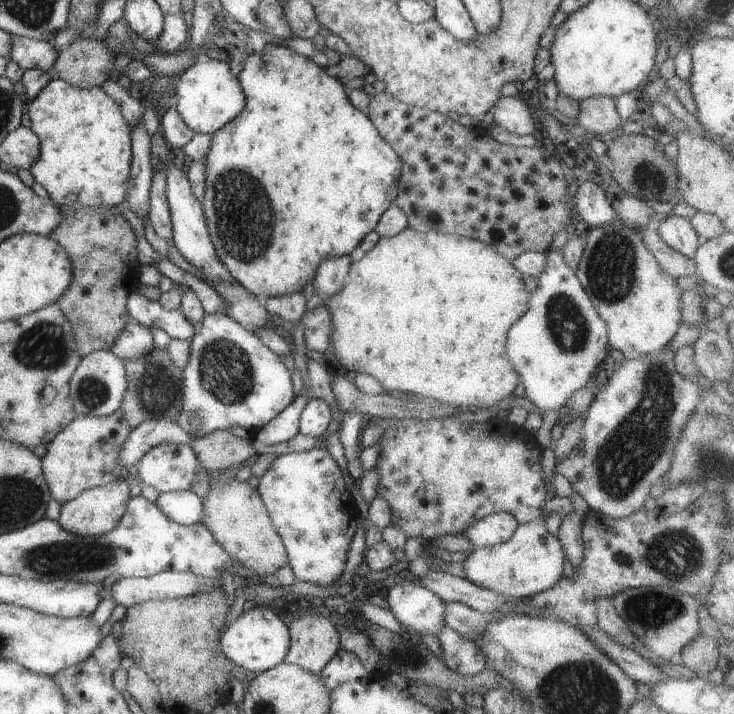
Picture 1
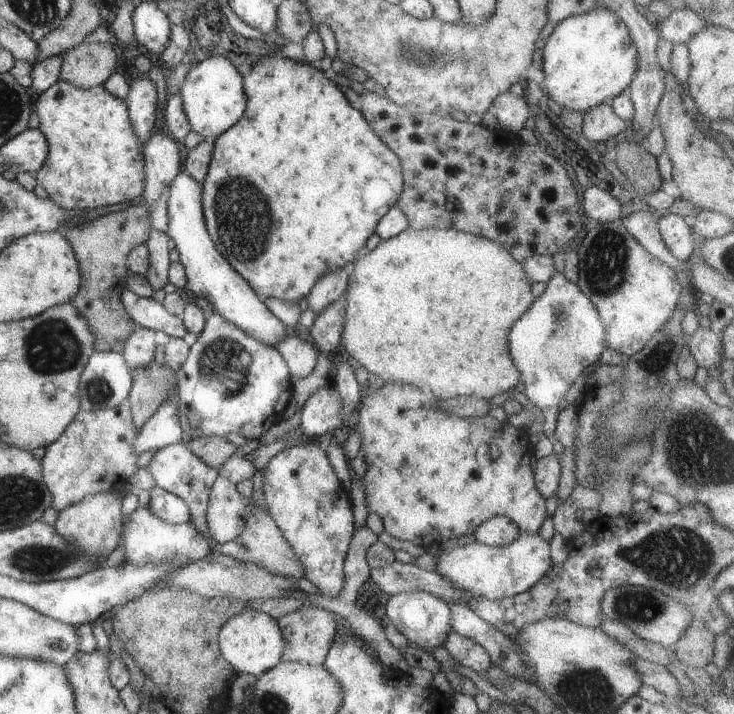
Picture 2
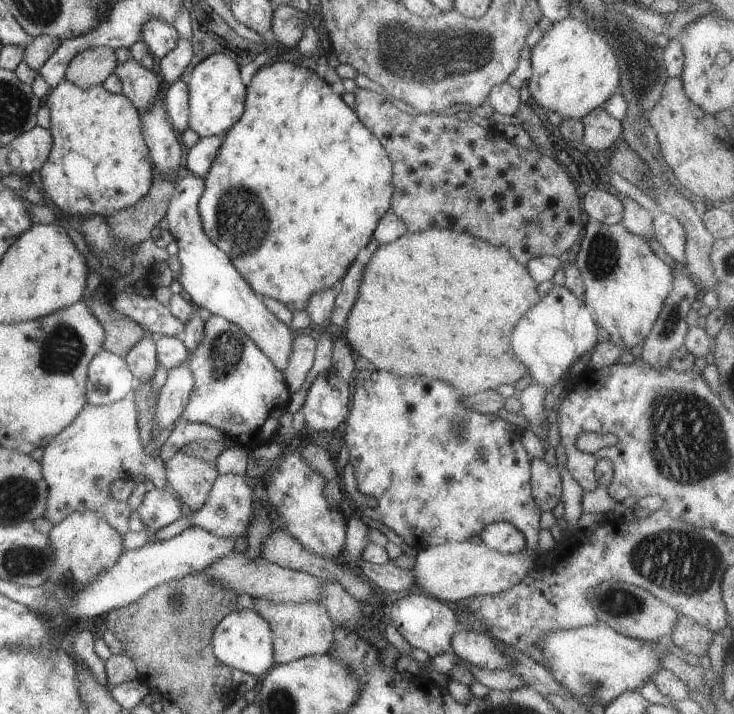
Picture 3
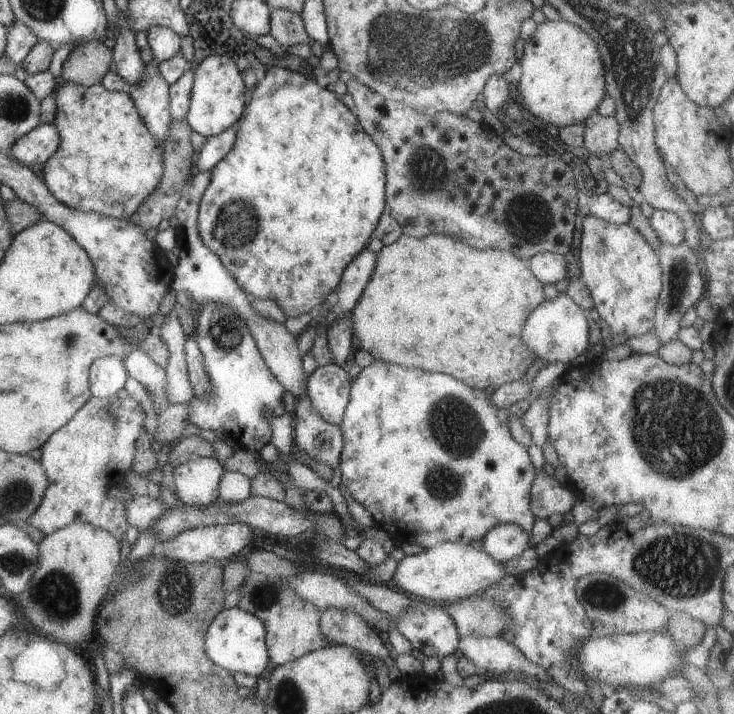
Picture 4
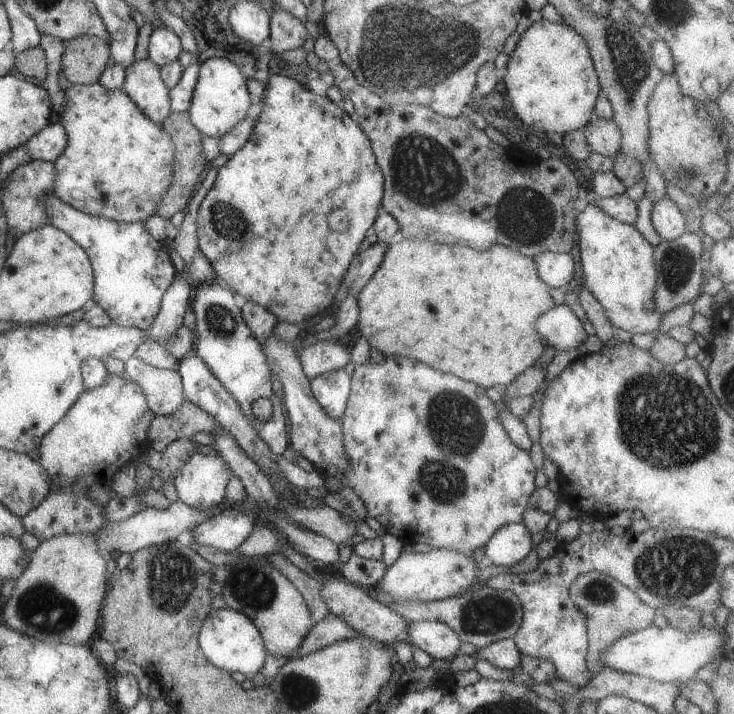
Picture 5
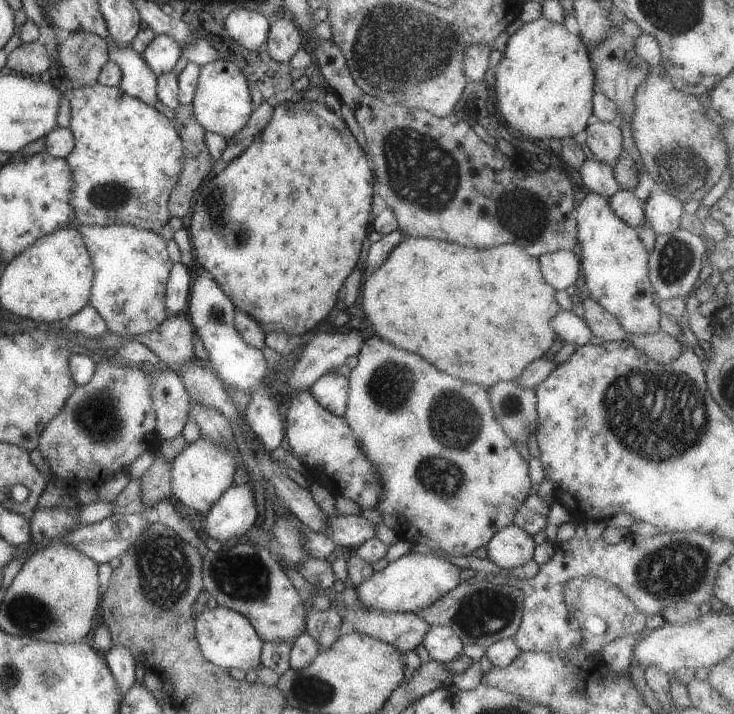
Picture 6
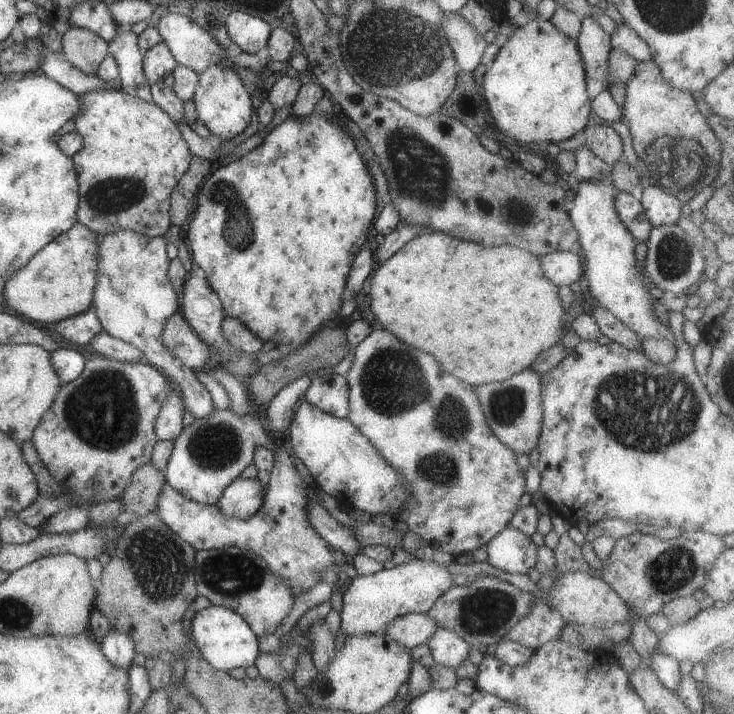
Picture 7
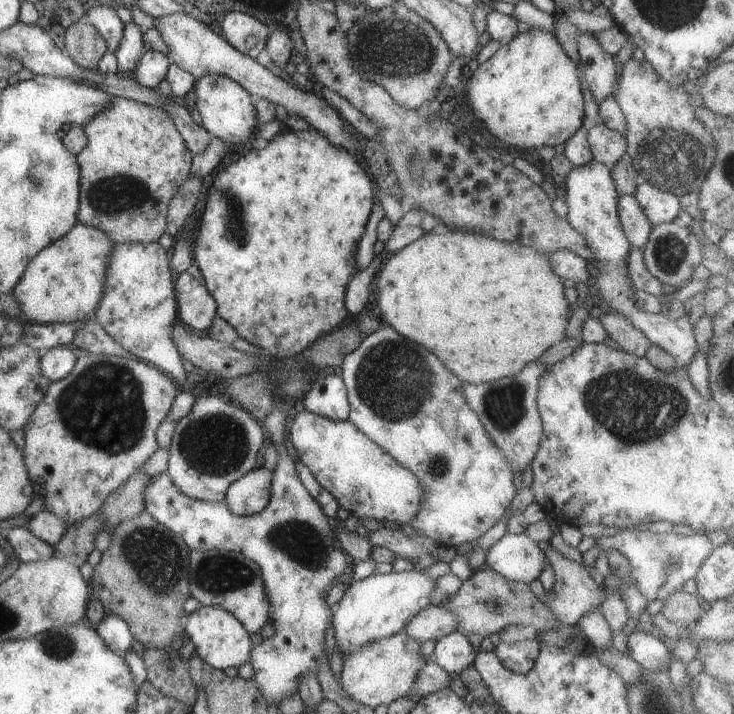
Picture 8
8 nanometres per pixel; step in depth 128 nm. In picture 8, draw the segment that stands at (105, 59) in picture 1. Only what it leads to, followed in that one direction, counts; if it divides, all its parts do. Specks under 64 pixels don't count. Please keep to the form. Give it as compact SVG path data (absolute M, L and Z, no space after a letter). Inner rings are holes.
M85 18L70 24L64 36L64 51L80 68L96 69L108 51L102 34Z

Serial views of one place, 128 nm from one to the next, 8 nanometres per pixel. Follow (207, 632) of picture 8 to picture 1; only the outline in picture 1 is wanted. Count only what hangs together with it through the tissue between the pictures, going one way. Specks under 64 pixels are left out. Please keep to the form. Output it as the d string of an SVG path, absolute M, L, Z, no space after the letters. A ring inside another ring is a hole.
M256 606L242 613L220 635L222 652L246 672L260 674L284 663L290 648L287 625L268 606Z

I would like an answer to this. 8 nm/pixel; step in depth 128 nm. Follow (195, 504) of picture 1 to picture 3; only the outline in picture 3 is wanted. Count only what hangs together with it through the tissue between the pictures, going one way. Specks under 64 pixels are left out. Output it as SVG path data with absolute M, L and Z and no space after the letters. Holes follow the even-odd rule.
M152 488L144 496L144 501L137 509L146 527L160 531L176 523L182 516L182 506L172 490Z

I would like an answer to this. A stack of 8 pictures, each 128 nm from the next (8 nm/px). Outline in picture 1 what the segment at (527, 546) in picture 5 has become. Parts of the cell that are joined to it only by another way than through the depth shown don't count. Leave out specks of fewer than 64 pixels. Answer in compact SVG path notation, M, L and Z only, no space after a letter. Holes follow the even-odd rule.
M510 513L488 514L486 518L474 522L464 536L469 538L475 548L493 547L508 542L518 525Z

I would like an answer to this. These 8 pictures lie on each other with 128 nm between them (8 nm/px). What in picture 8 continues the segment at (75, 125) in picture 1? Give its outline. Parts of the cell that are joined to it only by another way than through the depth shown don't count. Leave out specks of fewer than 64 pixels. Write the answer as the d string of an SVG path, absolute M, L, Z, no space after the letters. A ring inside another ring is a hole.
M114 97L106 110L82 126L87 145L76 155L80 168L78 223L98 228L118 243L150 244L166 232L167 210L178 188L191 175L193 154L165 110L135 100Z

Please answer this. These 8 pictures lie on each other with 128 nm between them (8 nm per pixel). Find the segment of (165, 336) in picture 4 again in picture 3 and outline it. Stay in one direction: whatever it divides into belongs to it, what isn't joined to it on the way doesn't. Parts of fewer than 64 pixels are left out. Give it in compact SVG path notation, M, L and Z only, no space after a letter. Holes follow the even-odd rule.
M186 360L179 368L168 371L168 379L157 398L153 422L159 434L180 420L194 389L194 380Z

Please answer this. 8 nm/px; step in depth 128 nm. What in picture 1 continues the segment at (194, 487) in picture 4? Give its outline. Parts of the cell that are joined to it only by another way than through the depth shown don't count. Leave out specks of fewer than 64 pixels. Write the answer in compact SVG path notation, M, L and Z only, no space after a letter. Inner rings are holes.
M160 444L142 456L138 467L137 477L141 484L150 485L159 493L191 491L191 484L197 477L203 479L207 477L207 473L202 469L190 445Z

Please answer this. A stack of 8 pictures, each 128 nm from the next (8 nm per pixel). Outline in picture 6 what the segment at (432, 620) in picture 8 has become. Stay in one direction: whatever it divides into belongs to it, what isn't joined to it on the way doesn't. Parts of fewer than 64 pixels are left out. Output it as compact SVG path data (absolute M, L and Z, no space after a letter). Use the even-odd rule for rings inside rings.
M351 584L342 593L342 597L344 600L343 622L345 630L368 634L372 638L384 640L384 642L396 646L404 654L418 648L426 633L430 630L431 626L428 622L422 616L418 616L417 613L382 612L382 610L370 610L370 608L362 606L362 602L358 602L356 589Z

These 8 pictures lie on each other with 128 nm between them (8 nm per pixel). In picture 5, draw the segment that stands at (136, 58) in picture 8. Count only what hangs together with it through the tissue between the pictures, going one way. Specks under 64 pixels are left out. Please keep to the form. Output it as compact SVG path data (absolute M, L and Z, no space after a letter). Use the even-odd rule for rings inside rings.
M149 59L137 61L125 69L122 90L155 124L162 125L173 112L169 89L163 82L161 68Z

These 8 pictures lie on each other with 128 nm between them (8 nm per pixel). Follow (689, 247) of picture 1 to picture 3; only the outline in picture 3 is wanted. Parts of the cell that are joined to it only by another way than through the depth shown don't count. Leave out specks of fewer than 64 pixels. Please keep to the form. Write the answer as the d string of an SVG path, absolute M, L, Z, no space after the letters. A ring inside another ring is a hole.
M667 213L655 216L653 223L653 237L660 242L668 256L676 263L684 263L687 237L682 224Z

